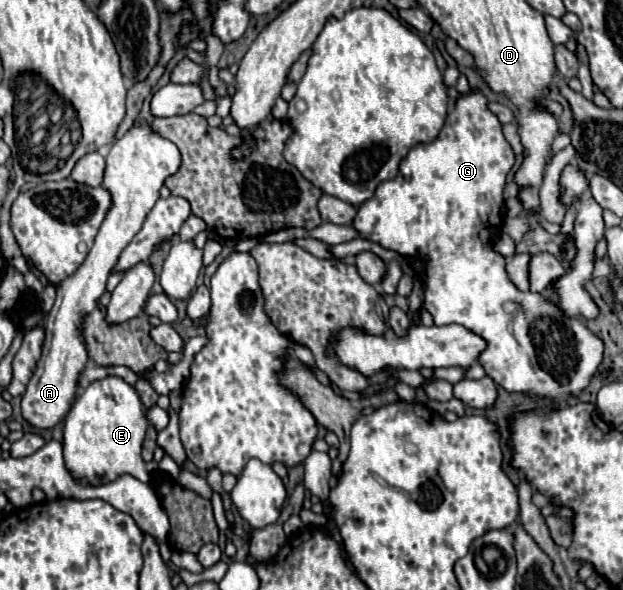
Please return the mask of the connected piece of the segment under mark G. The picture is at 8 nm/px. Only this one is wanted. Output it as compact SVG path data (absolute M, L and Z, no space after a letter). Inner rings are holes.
M472 90L468 94L460 94L458 100L456 100L456 106L452 108L452 112L448 112L448 118L446 118L446 124L442 126L440 134L436 136L436 140L432 142L426 142L426 144L418 144L414 146L408 156L402 160L400 164L400 174L394 178L394 180L386 180L382 182L378 188L376 188L376 194L374 198L366 200L358 212L356 212L356 218L354 218L354 228L356 232L360 234L360 238L364 240L372 240L376 244L380 244L382 248L386 250L394 250L398 252L400 256L404 258L416 258L422 262L422 270L418 272L418 278L424 282L424 310L428 310L434 318L434 324L436 326L448 326L448 324L460 324L464 328L468 328L470 332L478 334L484 342L486 342L486 348L484 352L478 356L478 364L482 364L482 368L486 370L486 374L498 384L502 386L506 392L520 392L524 396L530 396L530 398L548 398L552 402L554 408L560 408L560 406L566 406L566 404L572 404L578 400L578 396L588 388L592 376L596 374L598 366L602 364L602 356L604 356L604 342L586 326L586 322L582 318L572 318L572 316L566 316L560 306L550 300L548 296L544 294L536 294L536 292L522 292L518 290L508 272L506 272L506 258L496 252L492 248L494 240L498 238L500 234L500 228L502 228L502 222L504 222L504 210L502 210L502 204L504 204L504 188L506 188L506 176L508 172L512 170L516 162L516 154L512 150L512 146L508 144L508 140L504 138L502 134L502 124L500 120L494 116L494 112L488 108L488 98L480 92L480 90Z

